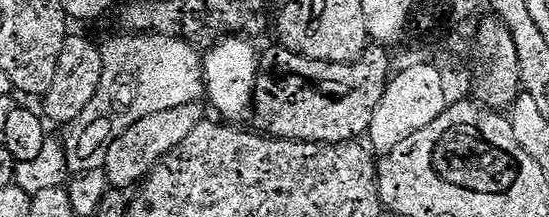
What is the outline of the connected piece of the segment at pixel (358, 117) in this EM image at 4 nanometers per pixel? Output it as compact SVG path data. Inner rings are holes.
M284 46L269 48L260 53L260 72L257 80L273 80L281 82L287 78L297 78L299 74L319 76L317 82L321 86L311 86L317 94L323 98L331 98L331 112L335 118L335 124L331 122L331 136L335 130L333 144L341 144L341 134L346 136L350 142L364 137L371 126L371 118L375 118L375 110L385 93L385 87L389 85L391 71L389 72L389 56L384 47L373 46L366 50L354 64L328 64L318 60L308 60L305 56L295 54L291 49Z

